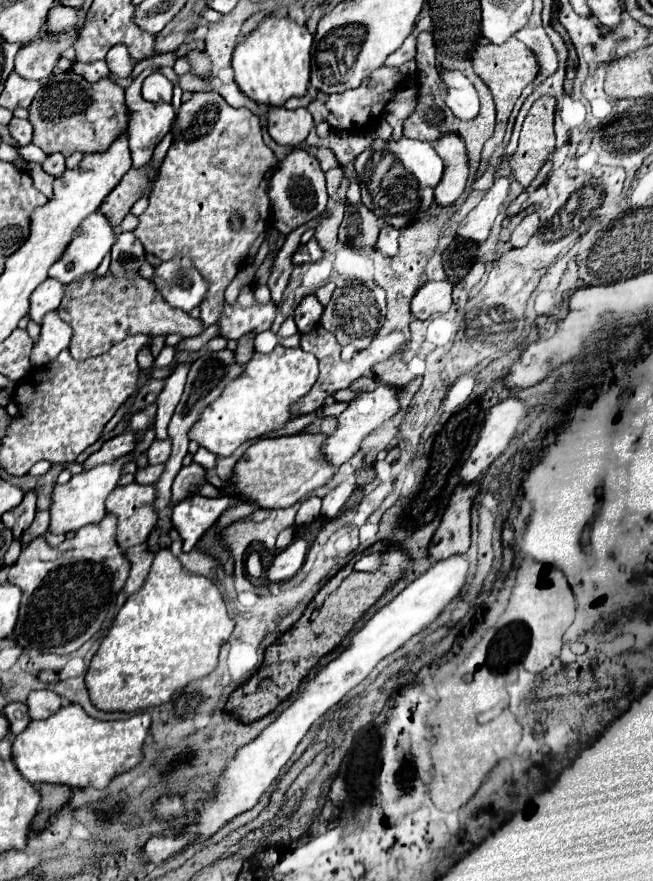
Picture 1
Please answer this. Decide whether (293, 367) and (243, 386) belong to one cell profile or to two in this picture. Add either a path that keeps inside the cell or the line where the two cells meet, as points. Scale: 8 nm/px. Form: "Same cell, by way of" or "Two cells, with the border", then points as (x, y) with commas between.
Same cell, by way of (281, 381), (257, 393)

